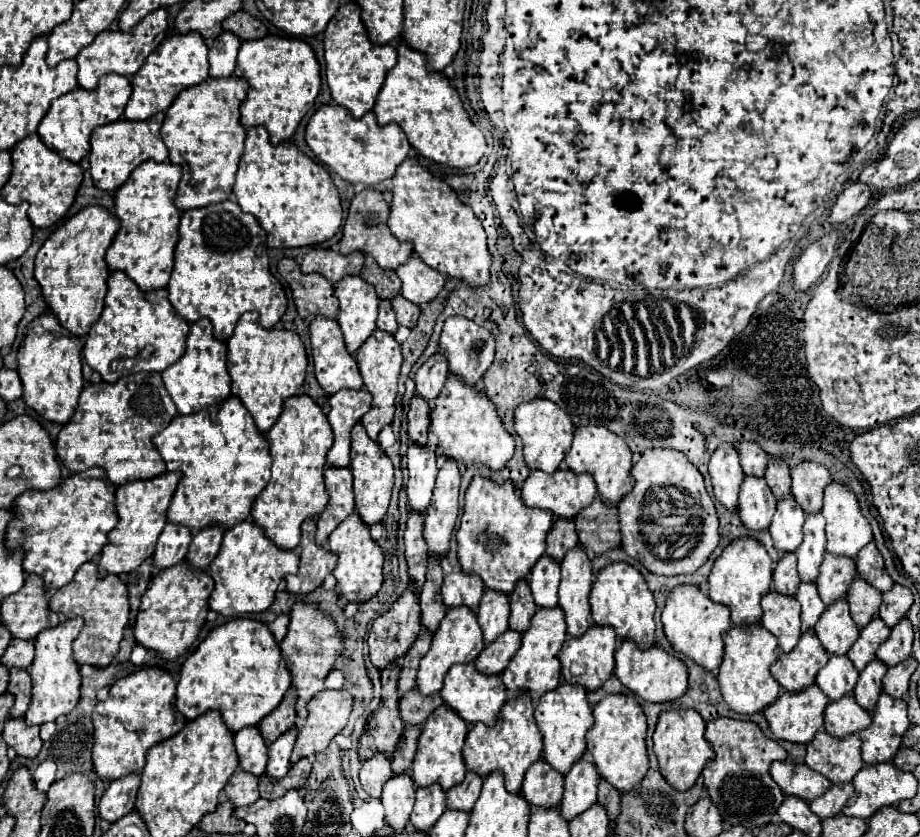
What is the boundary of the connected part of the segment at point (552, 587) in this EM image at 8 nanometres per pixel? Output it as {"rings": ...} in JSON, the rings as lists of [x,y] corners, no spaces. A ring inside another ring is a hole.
{"rings":[[[544,555],[530,571],[530,589],[538,607],[556,607],[558,605],[558,585],[560,585],[560,563]]]}

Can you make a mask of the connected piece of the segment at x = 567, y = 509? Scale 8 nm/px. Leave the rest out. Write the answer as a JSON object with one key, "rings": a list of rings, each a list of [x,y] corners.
{"rings":[[[534,469],[524,481],[520,493],[528,507],[548,509],[556,517],[574,517],[580,509],[592,503],[598,491],[596,491],[596,481],[592,479],[592,473],[574,473],[572,469],[556,469],[554,473],[544,473],[540,469]]]}

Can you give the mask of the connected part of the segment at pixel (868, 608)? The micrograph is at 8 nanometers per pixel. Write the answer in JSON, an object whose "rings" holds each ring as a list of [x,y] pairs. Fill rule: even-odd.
{"rings":[[[856,577],[846,593],[846,601],[850,603],[850,613],[852,619],[862,627],[864,623],[870,621],[872,615],[878,613],[880,609],[880,591],[876,591],[872,585],[868,585],[862,577]]]}

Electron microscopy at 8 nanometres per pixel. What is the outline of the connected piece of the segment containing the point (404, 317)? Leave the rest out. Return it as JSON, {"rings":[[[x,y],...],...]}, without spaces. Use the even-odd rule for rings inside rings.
{"rings":[[[396,295],[396,297],[392,299],[392,307],[394,307],[394,311],[396,311],[396,317],[398,317],[398,323],[400,323],[400,325],[406,325],[406,327],[410,327],[410,329],[416,325],[416,319],[418,319],[418,315],[420,315],[420,307],[418,307],[418,305],[414,305],[412,301],[404,299],[402,295]]]}

